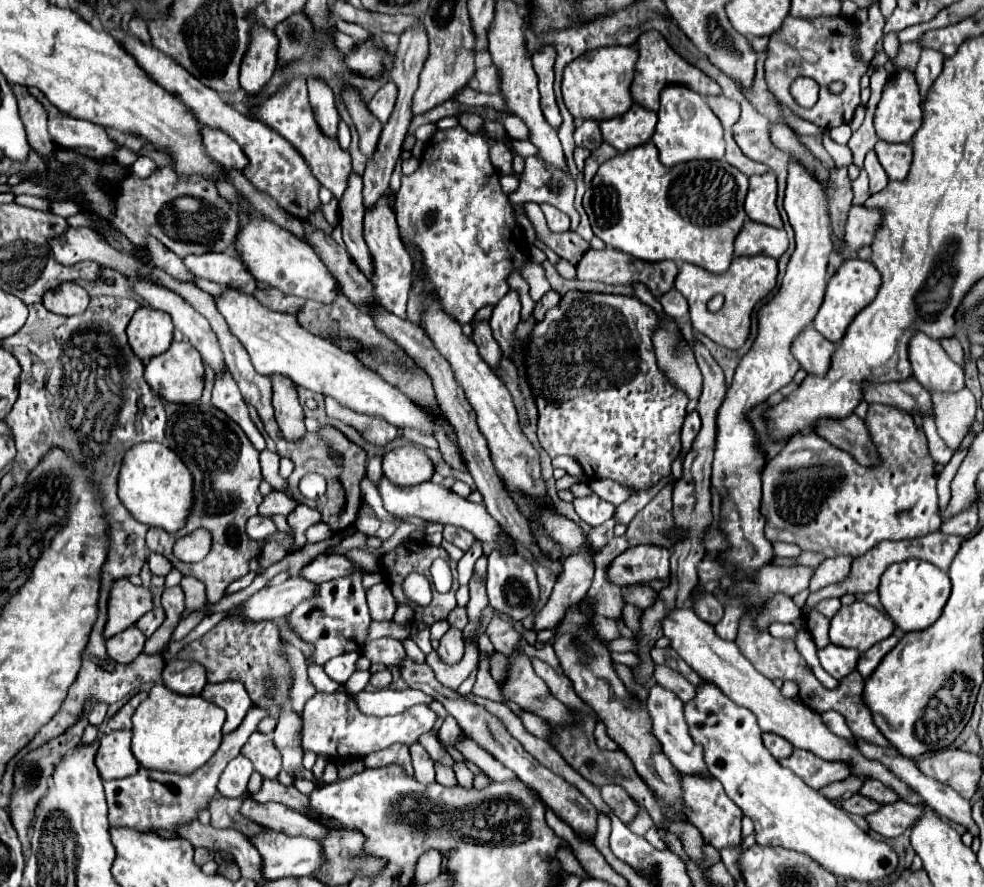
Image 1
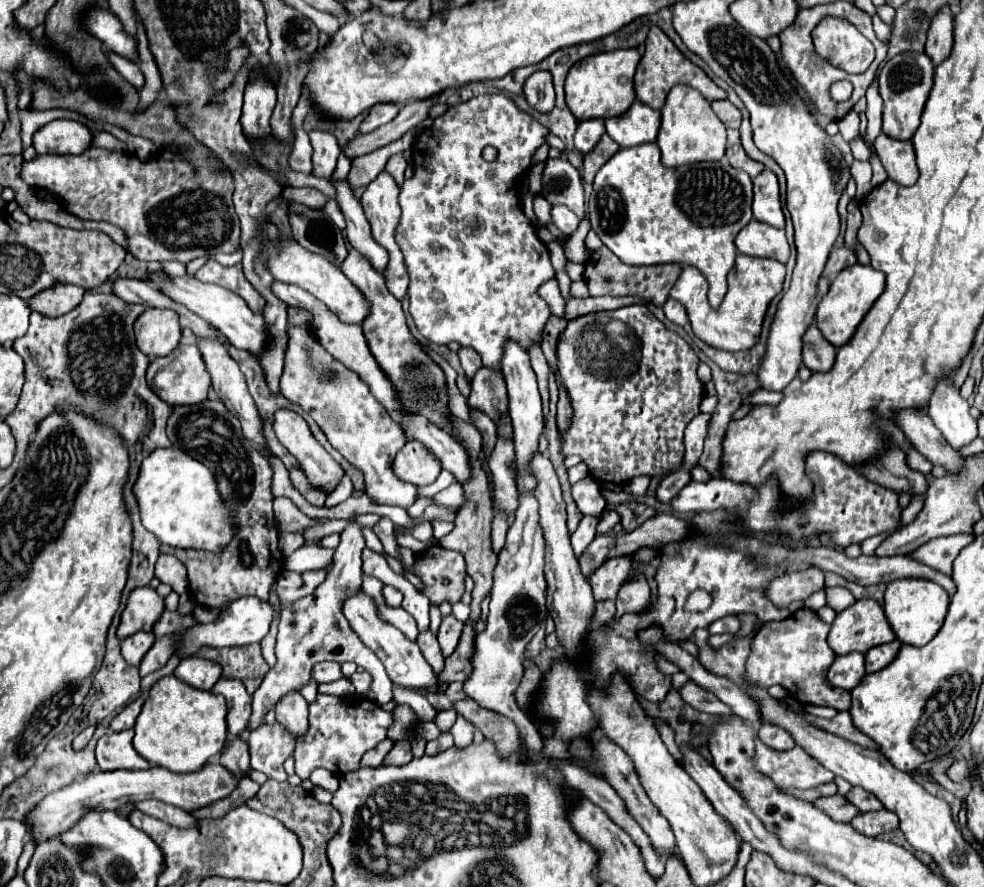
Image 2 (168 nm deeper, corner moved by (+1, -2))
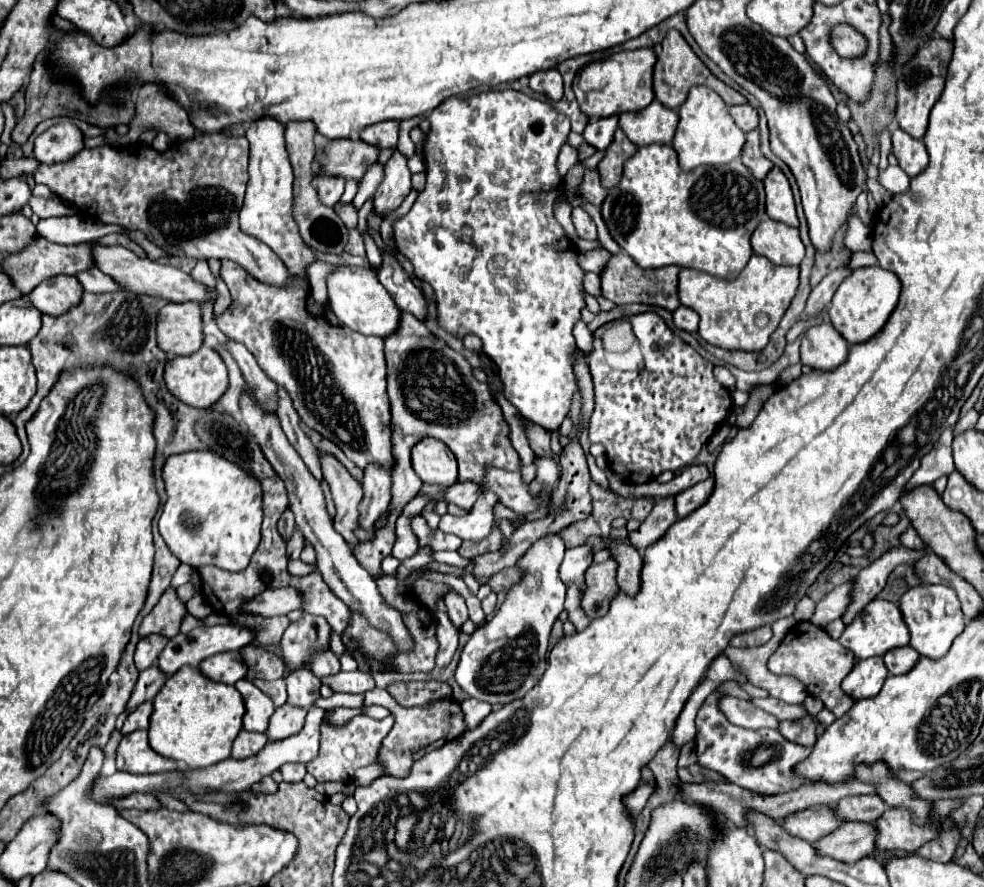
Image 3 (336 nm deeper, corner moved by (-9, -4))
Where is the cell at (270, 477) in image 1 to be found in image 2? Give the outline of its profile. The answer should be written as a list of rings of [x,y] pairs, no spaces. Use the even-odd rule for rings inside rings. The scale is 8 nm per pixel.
[[[274,500],[274,514],[280,532],[302,532],[314,524],[314,520],[300,512],[292,500]]]

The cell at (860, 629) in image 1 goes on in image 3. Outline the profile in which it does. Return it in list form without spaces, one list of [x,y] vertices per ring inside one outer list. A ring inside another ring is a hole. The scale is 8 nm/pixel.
[[[874,598],[842,632],[840,642],[846,650],[854,652],[854,656],[860,658],[872,658],[872,656],[884,656],[888,650],[898,648],[898,646],[906,646],[910,642],[910,634],[908,628],[904,624],[904,618],[898,610],[898,606],[894,602],[882,600],[882,598]]]

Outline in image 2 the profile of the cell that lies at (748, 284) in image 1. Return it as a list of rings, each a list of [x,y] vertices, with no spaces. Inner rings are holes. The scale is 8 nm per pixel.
[[[738,254],[736,264],[728,274],[728,286],[730,286],[728,294],[724,296],[724,302],[718,308],[712,308],[708,304],[708,298],[706,298],[708,282],[700,274],[700,270],[694,266],[684,266],[682,274],[678,276],[678,280],[670,292],[670,298],[684,304],[690,324],[692,324],[692,332],[708,346],[728,350],[728,352],[750,350],[760,338],[764,314],[768,310],[770,300],[778,292],[782,292],[784,278],[786,278],[786,266],[780,264],[778,260]]]

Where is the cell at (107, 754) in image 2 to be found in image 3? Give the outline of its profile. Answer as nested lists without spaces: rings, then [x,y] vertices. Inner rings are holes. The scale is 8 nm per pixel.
[[[136,730],[120,740],[116,750],[116,766],[118,770],[130,770],[132,774],[160,774],[166,770],[176,770],[178,764],[156,754],[150,748],[146,730]],[[140,764],[150,764],[150,766],[144,766],[144,772],[140,772],[142,768]]]

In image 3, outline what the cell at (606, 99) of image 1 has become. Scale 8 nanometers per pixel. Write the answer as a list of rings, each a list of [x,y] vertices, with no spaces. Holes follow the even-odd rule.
[[[638,48],[638,50],[622,50],[604,60],[584,66],[574,78],[574,94],[580,110],[586,116],[596,116],[596,118],[644,110],[654,100],[652,92],[654,62],[656,54],[652,48]]]

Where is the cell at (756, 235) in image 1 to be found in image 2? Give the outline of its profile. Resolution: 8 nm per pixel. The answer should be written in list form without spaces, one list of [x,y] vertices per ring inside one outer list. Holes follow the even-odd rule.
[[[752,220],[748,226],[740,230],[736,236],[736,248],[742,254],[758,256],[758,258],[774,258],[782,264],[790,258],[790,246],[786,242],[784,230],[772,228],[770,224]]]

